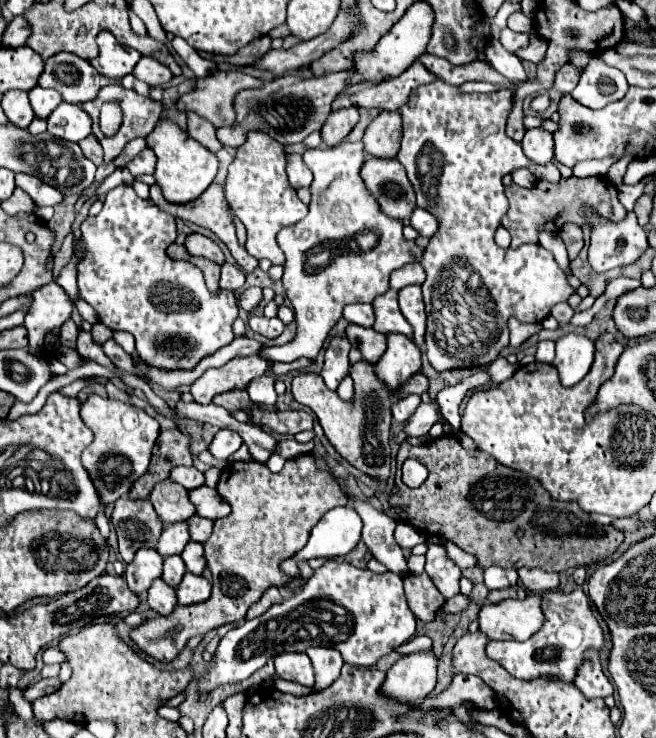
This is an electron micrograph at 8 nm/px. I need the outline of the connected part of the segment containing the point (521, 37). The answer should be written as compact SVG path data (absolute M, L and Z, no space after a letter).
M506 27L502 30L502 34L500 34L500 42L502 42L502 46L504 46L508 52L516 54L520 48L526 48L526 46L530 44L530 34L512 32L512 30L508 30Z

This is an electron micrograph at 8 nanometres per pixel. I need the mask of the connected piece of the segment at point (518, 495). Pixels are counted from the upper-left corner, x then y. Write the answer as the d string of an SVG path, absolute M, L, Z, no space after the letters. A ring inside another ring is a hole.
M444 434L436 442L430 442L426 446L412 446L408 440L400 444L398 450L398 474L396 474L396 486L398 494L392 496L392 506L406 506L406 512L402 514L402 520L408 518L408 522L422 532L444 536L446 540L458 544L464 552L476 556L480 568L500 566L500 568L542 568L546 572L564 572L578 566L592 566L602 564L608 560L616 548L622 544L624 534L616 530L614 526L600 526L590 520L590 516L578 508L578 504L570 502L556 502L550 498L550 494L540 486L538 480L506 468L504 464L496 462L492 456L484 452L466 452L460 442ZM406 458L416 458L428 468L428 478L420 488L406 488L400 478L402 462ZM524 528L524 538L516 536L516 530Z

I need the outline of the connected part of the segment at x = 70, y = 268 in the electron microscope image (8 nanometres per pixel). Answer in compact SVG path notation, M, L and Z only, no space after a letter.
M76 256L70 260L70 264L62 270L60 278L58 278L58 284L68 292L68 296L72 298L72 292L78 292L78 286L76 286Z

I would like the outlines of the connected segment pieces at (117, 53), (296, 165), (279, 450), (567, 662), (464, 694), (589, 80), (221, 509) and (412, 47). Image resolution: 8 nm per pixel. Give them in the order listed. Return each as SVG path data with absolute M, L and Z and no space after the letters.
M100 32L96 36L96 44L100 48L100 54L96 58L90 60L90 64L106 78L112 78L112 80L120 80L124 78L126 74L132 72L134 64L140 60L140 52L132 50L130 52L116 42L116 38L110 34L110 32Z
M290 154L288 180L290 180L294 190L308 188L312 184L312 172L308 172L308 168L302 164L302 156L300 154Z
M284 438L284 440L280 440L280 442L276 444L274 454L280 454L280 456L284 456L286 460L290 460L290 458L296 458L296 456L300 456L300 454L311 452L313 448L313 440L308 443L300 443L296 442L294 438Z
M578 586L570 594L560 590L550 590L542 594L542 606L546 624L528 640L524 642L496 642L490 640L486 646L488 658L496 660L508 674L520 680L536 680L536 678L552 678L560 682L574 682L576 670L584 664L584 652L596 650L602 652L604 648L604 632L600 622L594 616L592 602L586 592Z
M460 674L460 676L454 676L450 688L444 690L440 696L426 697L421 702L420 708L426 711L449 709L452 706L458 706L460 702L472 702L478 708L486 708L486 710L494 710L498 706L496 694L492 694L492 688L488 688L484 680L472 674Z
M592 58L578 86L572 90L572 96L580 104L598 110L614 100L624 98L626 90L628 90L628 82L624 72L620 72L618 68L606 66L598 58Z
M200 486L188 492L190 502L196 506L196 514L216 520L216 518L224 518L230 514L230 506L218 496L218 492L214 488L208 486Z
M428 2L412 4L406 10L406 14L394 24L394 28L384 38L380 38L374 52L368 52L368 54L360 52L360 56L356 56L356 64L354 64L356 78L352 82L400 76L400 72L404 72L420 54L426 52L426 46L428 46L430 34L432 34L432 22L434 22L434 10Z

